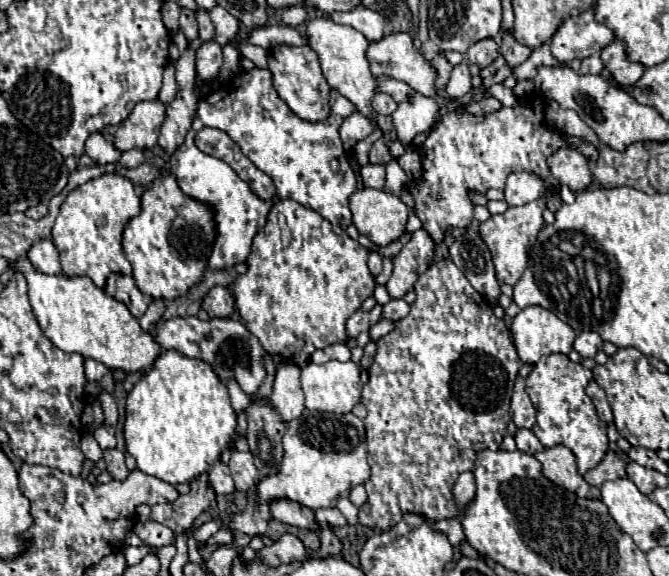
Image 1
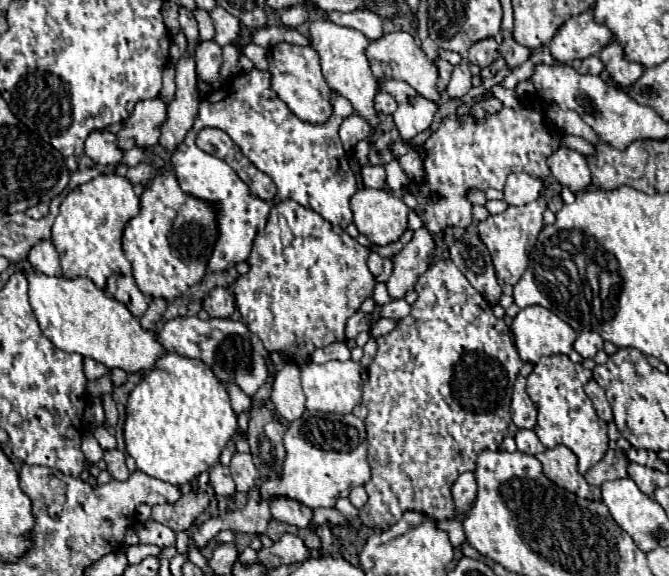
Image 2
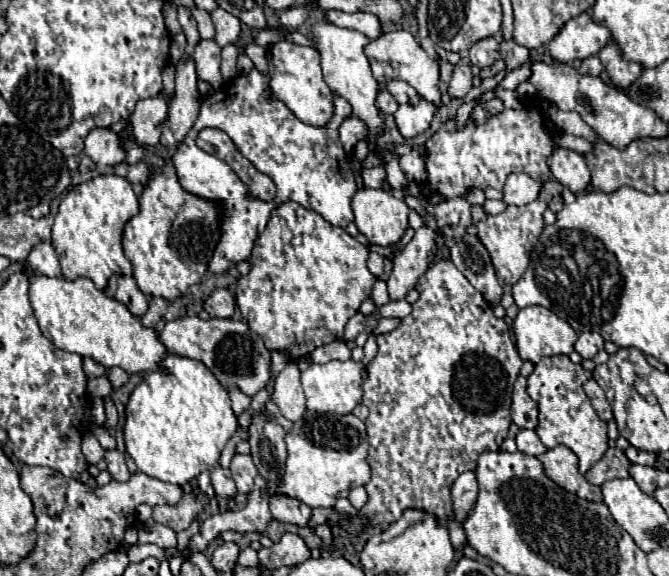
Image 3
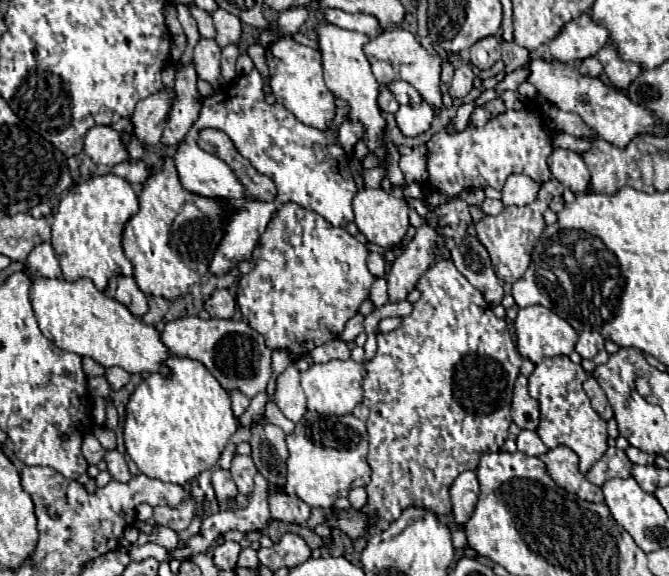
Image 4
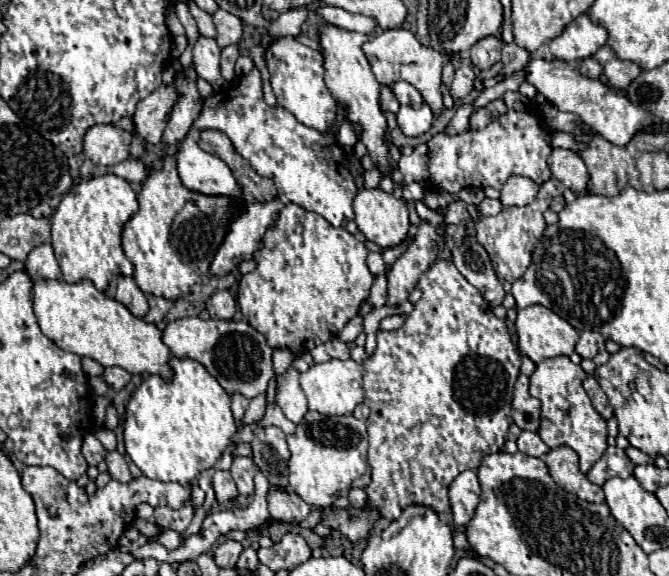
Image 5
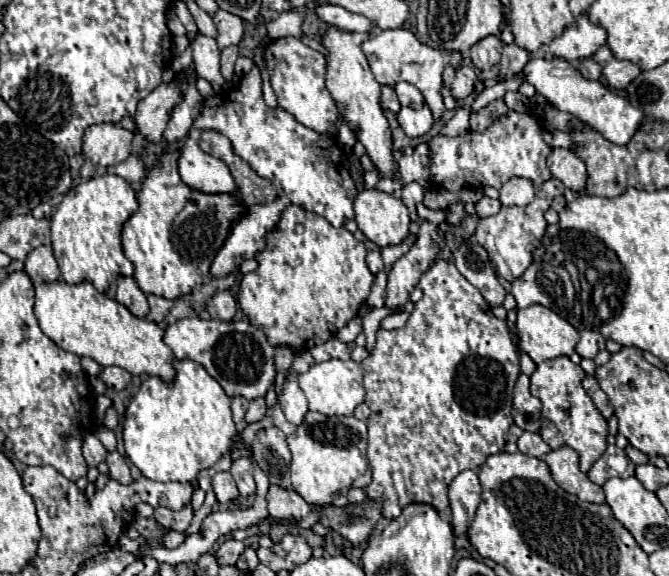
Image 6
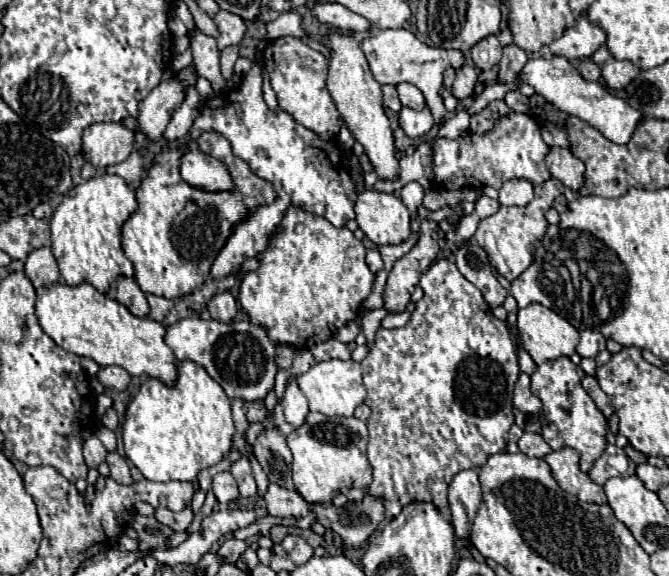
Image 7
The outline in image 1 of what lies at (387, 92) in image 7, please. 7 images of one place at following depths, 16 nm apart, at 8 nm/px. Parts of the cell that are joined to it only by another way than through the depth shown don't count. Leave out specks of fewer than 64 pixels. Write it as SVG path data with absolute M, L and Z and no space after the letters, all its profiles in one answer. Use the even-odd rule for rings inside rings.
M374 94L372 96L372 110L374 110L374 114L390 116L396 110L396 106L398 104L388 94Z

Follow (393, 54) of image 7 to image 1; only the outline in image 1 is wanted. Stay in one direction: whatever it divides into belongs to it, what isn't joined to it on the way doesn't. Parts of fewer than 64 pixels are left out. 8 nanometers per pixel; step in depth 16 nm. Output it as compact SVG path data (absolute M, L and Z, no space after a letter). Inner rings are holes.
M404 32L388 34L388 36L384 36L384 40L380 40L376 44L370 44L366 54L368 54L370 70L372 70L374 76L390 76L394 80L402 80L408 86L412 86L416 92L436 98L436 86L434 86L436 72L430 66L430 62L424 58L420 48L414 46L414 40L412 40L410 34L404 34Z

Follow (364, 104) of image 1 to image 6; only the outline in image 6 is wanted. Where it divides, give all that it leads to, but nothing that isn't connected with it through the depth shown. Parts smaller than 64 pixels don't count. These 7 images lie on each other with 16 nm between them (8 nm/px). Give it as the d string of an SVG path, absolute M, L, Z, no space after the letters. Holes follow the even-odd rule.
M328 26L324 30L322 46L326 48L326 88L336 100L338 110L344 116L344 120L356 130L358 140L366 146L366 152L372 158L380 176L392 178L392 174L396 172L396 162L392 158L390 128L388 128L384 110L380 108L380 84L372 76L370 64L360 48L364 40L368 40L368 34L346 32L334 26Z

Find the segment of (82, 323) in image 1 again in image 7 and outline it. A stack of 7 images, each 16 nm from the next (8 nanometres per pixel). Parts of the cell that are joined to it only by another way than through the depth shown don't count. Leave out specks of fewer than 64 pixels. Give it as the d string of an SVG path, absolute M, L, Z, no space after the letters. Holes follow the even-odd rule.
M62 282L36 288L36 316L42 330L64 350L88 356L100 366L120 366L132 376L148 374L166 384L174 384L174 352L164 344L164 326L138 318L128 312L126 306L100 294L92 284L84 282L78 286L68 286Z

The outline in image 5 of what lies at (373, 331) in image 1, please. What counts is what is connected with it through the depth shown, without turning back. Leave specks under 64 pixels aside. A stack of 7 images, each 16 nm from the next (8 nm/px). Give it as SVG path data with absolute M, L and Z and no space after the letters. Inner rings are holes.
M407 315L386 317L380 322L379 329L383 331L398 329L403 326L406 318Z

